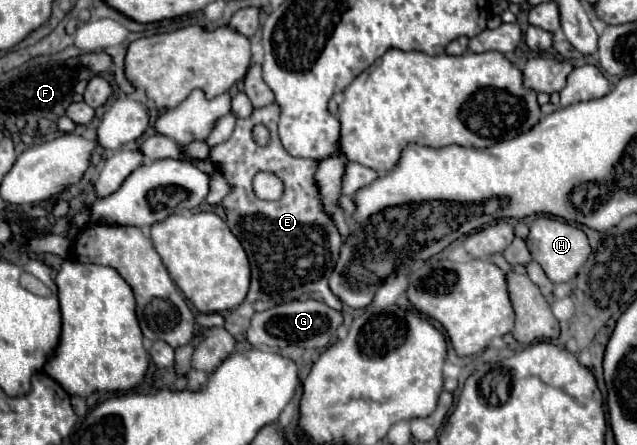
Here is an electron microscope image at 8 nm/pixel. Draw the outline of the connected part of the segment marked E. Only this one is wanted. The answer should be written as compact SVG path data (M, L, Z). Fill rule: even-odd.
M279 106L257 108L251 118L237 118L237 126L231 138L223 144L211 148L211 162L223 172L225 180L233 190L221 202L227 212L227 224L231 232L243 244L249 262L251 262L251 288L241 306L225 316L225 328L235 336L237 342L243 342L247 336L249 320L255 312L267 310L271 306L313 298L325 302L327 306L341 310L341 300L329 290L329 276L339 258L343 244L341 234L337 232L333 220L321 210L321 198L313 182L317 170L317 160L295 158L287 154L277 136ZM265 124L269 128L269 144L259 146L253 140L253 126ZM257 172L271 172L281 178L285 190L279 200L261 200L253 192L253 178Z

